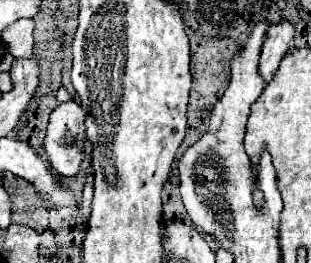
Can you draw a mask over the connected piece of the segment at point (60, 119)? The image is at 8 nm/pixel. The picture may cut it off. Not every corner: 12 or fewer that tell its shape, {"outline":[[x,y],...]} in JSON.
{"outline":[[61,103],[45,151],[63,177],[81,173],[85,111]]}

